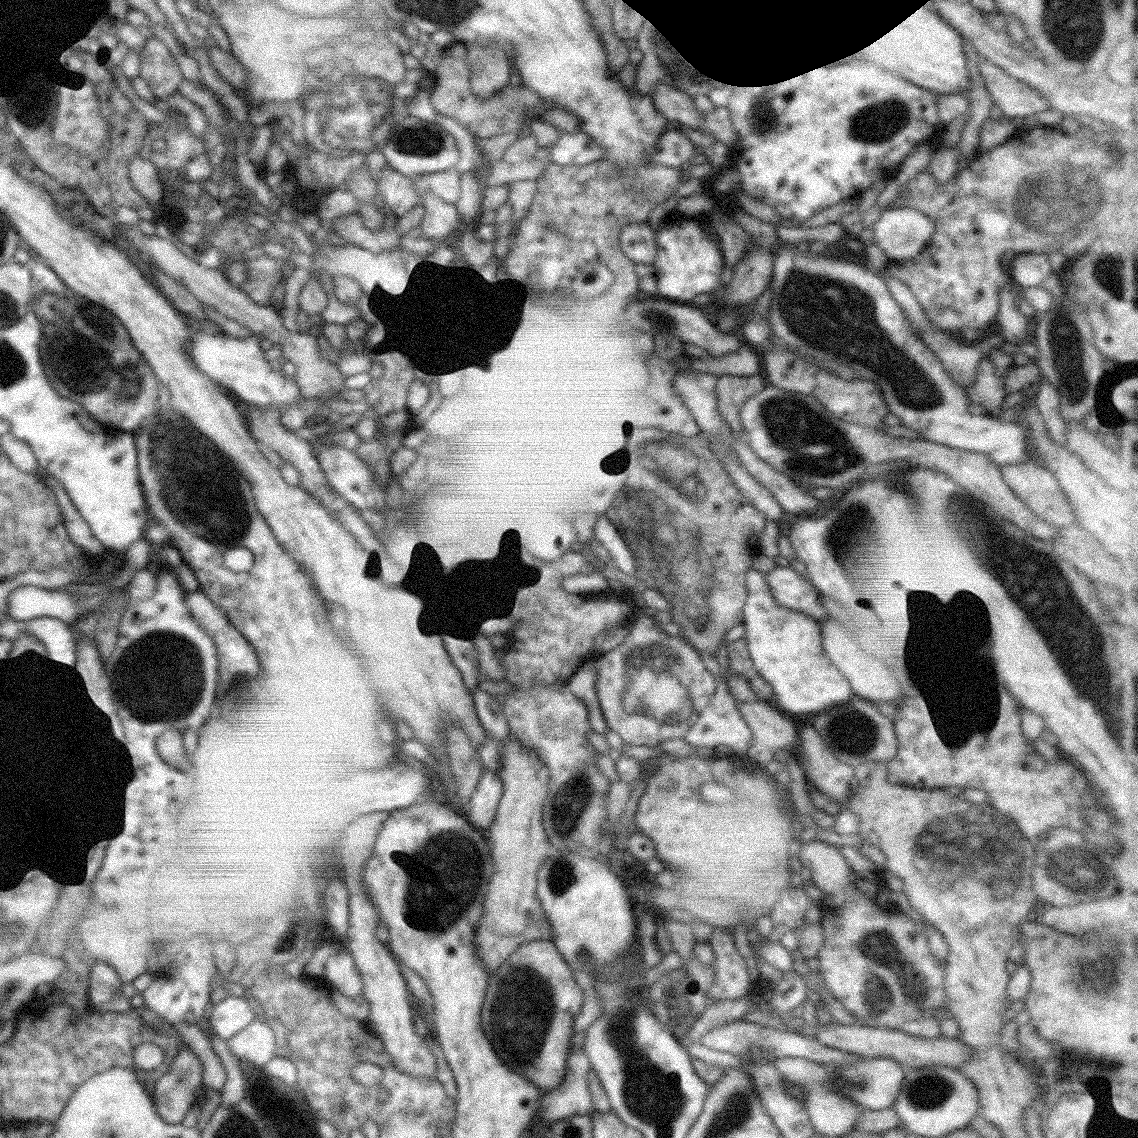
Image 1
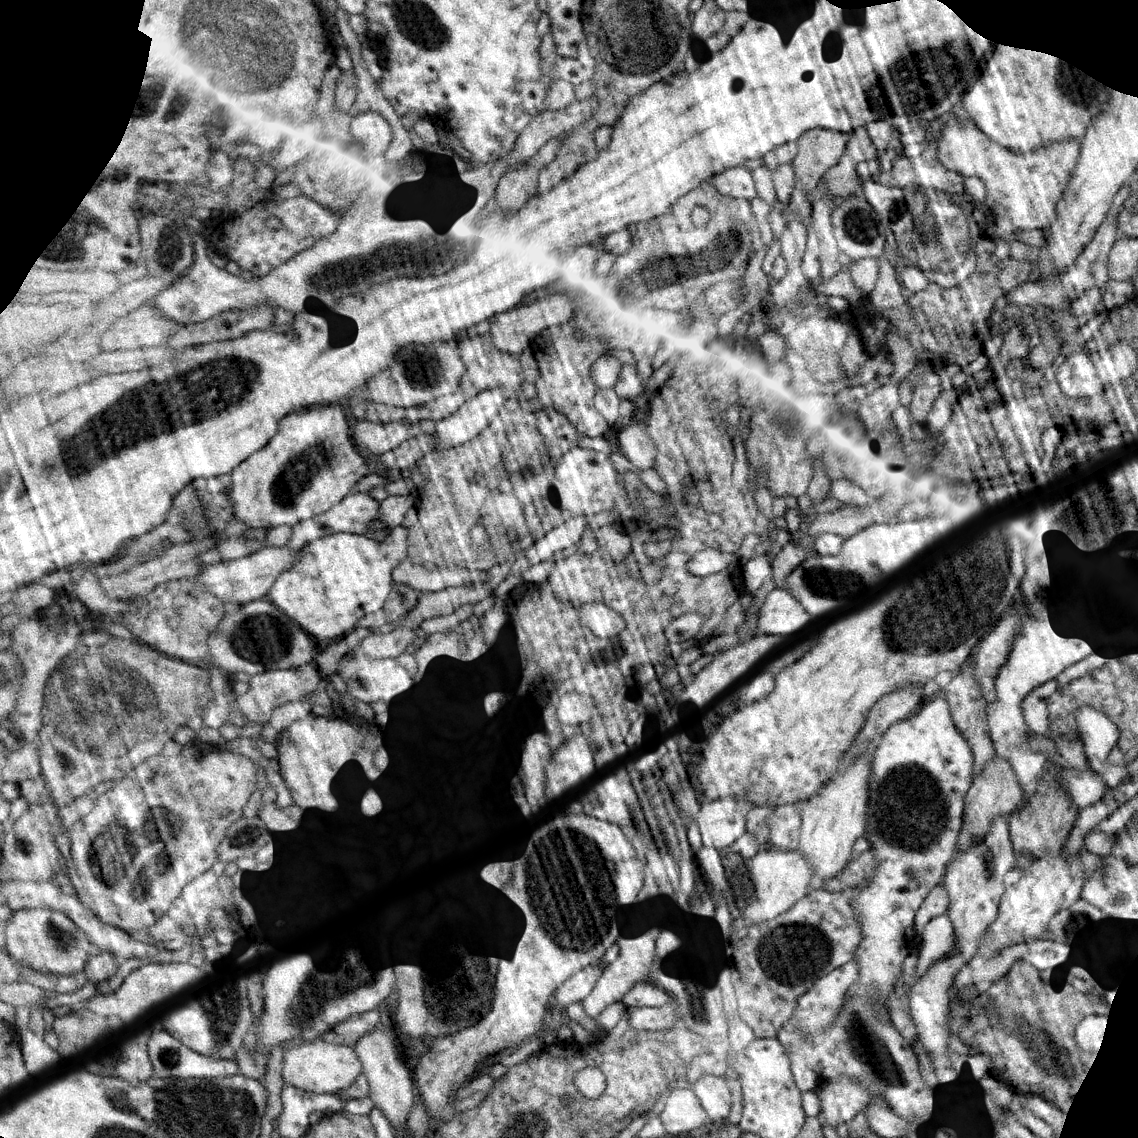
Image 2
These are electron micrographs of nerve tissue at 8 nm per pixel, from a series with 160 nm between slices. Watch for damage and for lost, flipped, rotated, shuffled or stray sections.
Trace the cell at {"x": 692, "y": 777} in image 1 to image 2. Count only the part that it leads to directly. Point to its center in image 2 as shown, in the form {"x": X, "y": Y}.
{"x": 328, "y": 766}

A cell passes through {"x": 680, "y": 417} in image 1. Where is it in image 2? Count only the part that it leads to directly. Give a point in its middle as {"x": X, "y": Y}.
{"x": 672, "y": 264}

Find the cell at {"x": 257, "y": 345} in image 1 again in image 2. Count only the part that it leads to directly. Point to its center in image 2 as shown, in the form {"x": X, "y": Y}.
{"x": 827, "y": 588}

